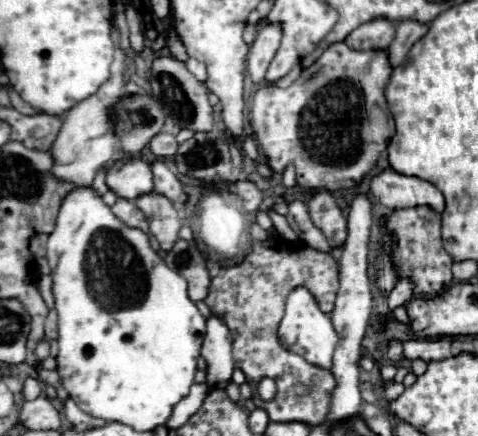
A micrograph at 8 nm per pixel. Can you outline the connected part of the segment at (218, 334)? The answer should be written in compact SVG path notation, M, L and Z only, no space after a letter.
M215 314L207 318L201 356L207 360L207 384L211 388L227 388L227 382L231 382L235 368L235 362L231 358L231 332Z

